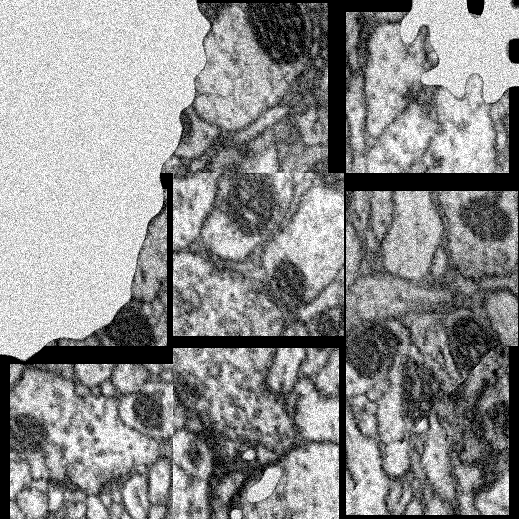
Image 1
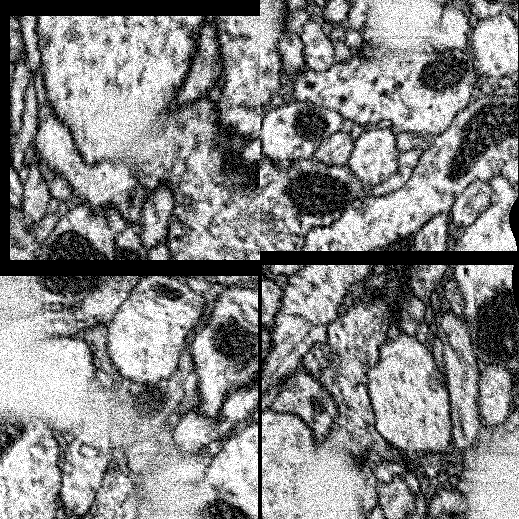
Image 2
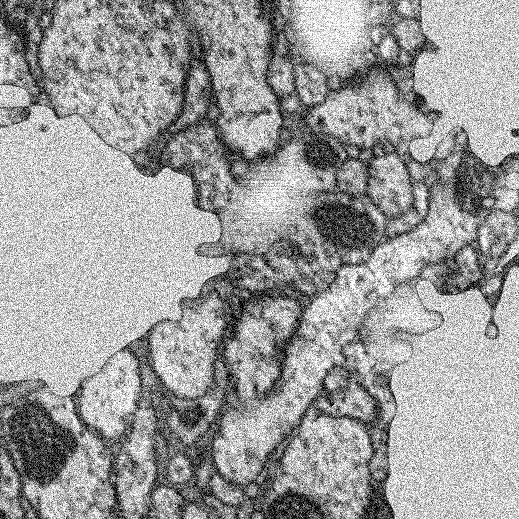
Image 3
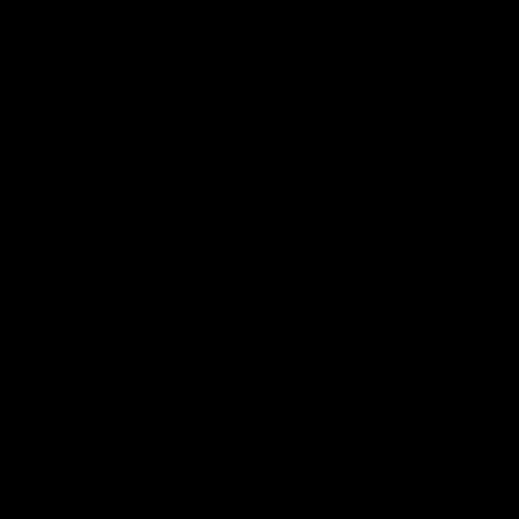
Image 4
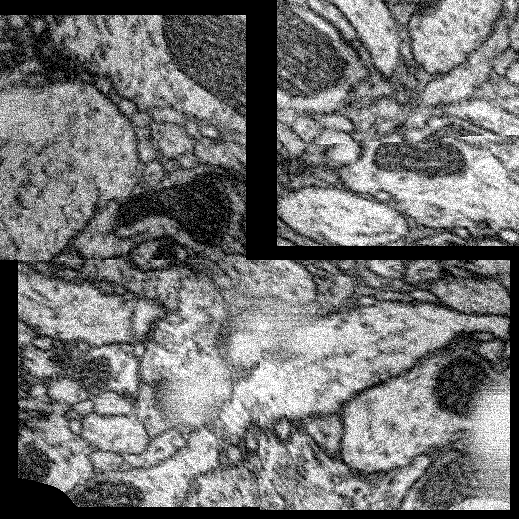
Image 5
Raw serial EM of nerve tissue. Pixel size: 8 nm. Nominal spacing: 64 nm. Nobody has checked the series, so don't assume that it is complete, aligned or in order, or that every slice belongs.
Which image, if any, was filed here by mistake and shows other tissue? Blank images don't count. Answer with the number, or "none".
none

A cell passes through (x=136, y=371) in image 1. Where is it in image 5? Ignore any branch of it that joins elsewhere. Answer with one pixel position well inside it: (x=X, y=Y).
(x=110, y=404)

